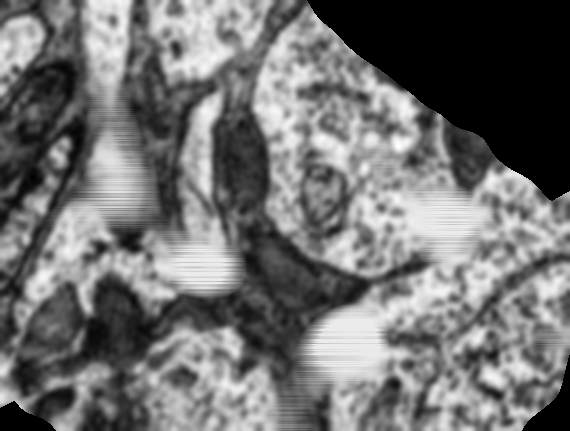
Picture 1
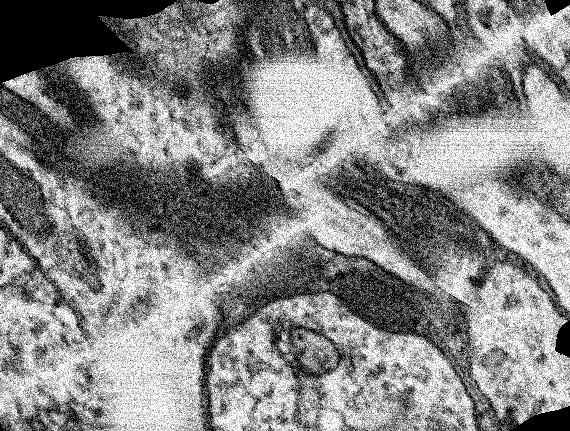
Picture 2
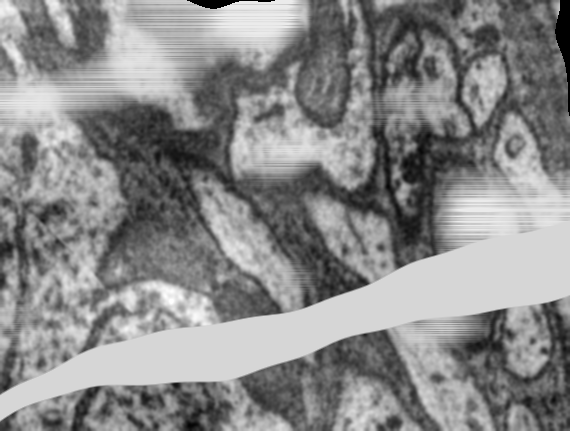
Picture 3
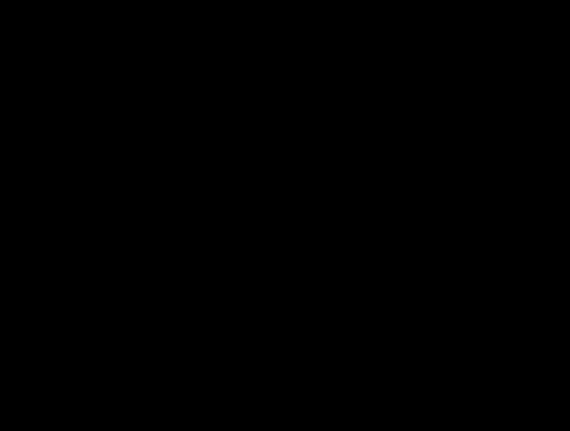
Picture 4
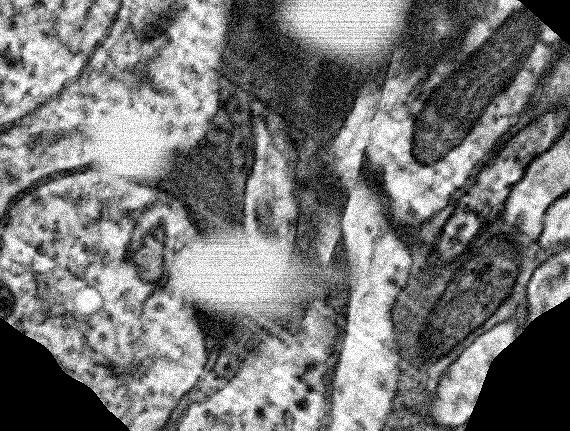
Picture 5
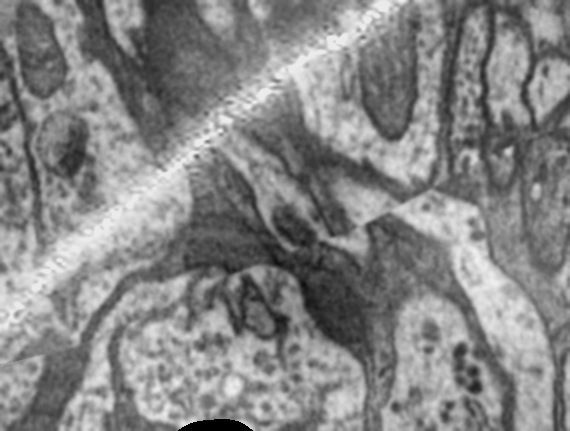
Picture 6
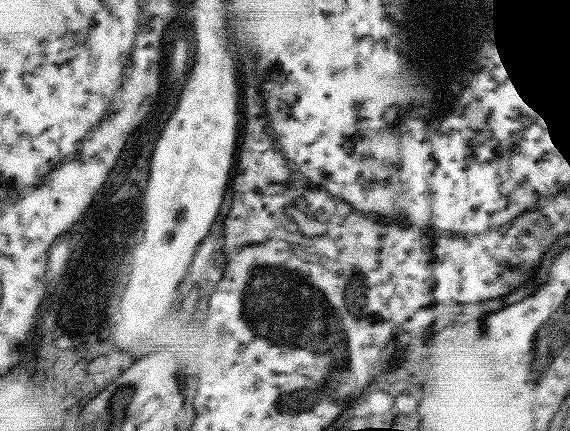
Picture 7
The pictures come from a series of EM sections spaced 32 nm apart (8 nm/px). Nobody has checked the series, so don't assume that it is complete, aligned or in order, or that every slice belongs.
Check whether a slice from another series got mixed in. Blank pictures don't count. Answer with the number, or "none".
7

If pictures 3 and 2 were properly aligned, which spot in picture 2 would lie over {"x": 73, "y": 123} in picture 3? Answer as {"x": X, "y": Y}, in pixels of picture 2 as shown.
{"x": 114, "y": 207}

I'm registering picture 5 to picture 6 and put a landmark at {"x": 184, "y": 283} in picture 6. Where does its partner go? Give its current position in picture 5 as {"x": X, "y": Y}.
{"x": 145, "y": 198}

